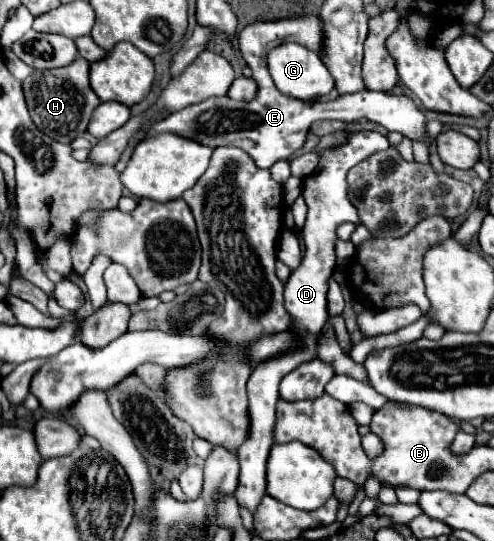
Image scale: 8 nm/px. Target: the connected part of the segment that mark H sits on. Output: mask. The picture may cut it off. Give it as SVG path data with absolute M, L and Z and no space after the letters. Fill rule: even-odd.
M83 58L73 60L69 66L53 68L47 72L33 70L33 74L23 80L23 92L35 126L49 138L63 144L71 144L75 138L85 134L91 112L101 102L89 84L89 62Z

